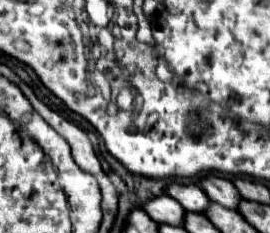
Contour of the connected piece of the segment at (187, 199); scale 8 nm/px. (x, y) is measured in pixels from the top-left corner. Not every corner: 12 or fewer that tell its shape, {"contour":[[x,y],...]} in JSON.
{"contour":[[170,185],[166,193],[190,213],[206,213],[210,199],[196,185]]}

